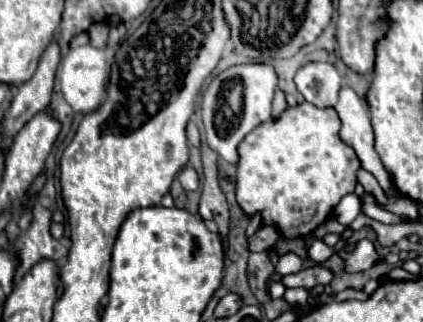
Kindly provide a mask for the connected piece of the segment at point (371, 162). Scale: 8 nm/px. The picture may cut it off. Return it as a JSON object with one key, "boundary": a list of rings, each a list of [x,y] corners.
{"boundary":[[[343,86],[339,94],[339,104],[335,106],[335,110],[343,124],[341,140],[357,152],[361,166],[367,172],[371,172],[377,178],[379,186],[387,192],[387,196],[395,200],[397,196],[391,190],[389,174],[385,172],[385,166],[381,164],[381,158],[377,156],[377,150],[375,150],[375,134],[373,134],[373,126],[371,126],[369,110],[365,102],[349,86]]]}

